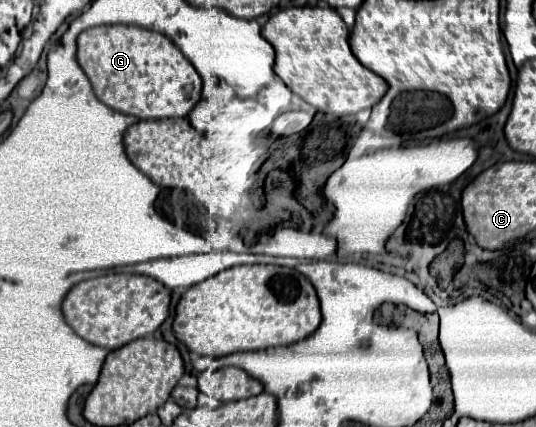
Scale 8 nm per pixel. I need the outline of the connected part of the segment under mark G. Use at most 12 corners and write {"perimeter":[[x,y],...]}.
{"perimeter":[[100,25],[78,63],[102,103],[188,117],[202,77],[166,35]]}

